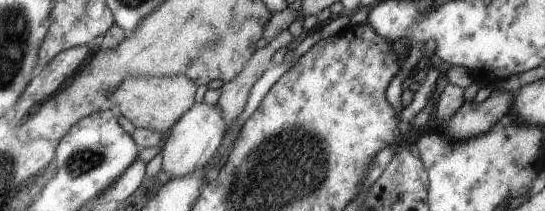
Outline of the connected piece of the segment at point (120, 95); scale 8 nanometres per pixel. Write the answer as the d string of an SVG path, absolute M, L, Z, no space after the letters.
M133 75L127 77L107 98L116 105L122 116L132 122L135 128L153 129L160 133L173 128L195 104L197 84L183 75L172 77L148 77Z

